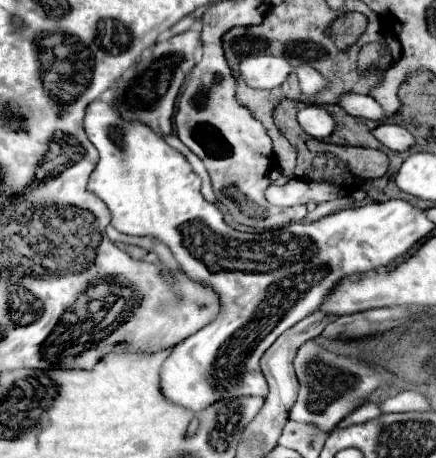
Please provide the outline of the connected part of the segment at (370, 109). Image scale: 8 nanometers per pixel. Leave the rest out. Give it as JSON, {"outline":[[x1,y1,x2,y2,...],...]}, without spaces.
{"outline":[[347,93,341,97,339,105,351,113,353,117,361,117,361,119,371,119,371,121,383,121,387,117,387,113,383,111,383,107,369,95,359,95,359,93]]}

